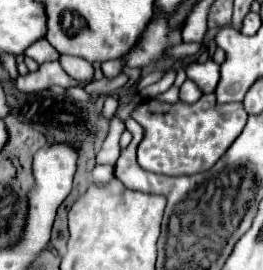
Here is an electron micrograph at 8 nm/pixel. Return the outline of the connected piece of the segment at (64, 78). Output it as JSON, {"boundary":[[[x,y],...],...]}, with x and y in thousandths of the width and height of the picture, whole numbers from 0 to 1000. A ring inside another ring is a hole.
{"boundary":[[[175,230],[175,237],[152,237],[152,252],[137,267],[106,267],[99,281],[68,281],[68,333],[84,341],[144,341],[144,333],[175,333],[190,319],[236,319],[236,326],[259,326],[259,319],[281,319],[281,311],[304,311],[289,289],[274,289],[266,274],[251,274],[228,244],[228,230]]]}

